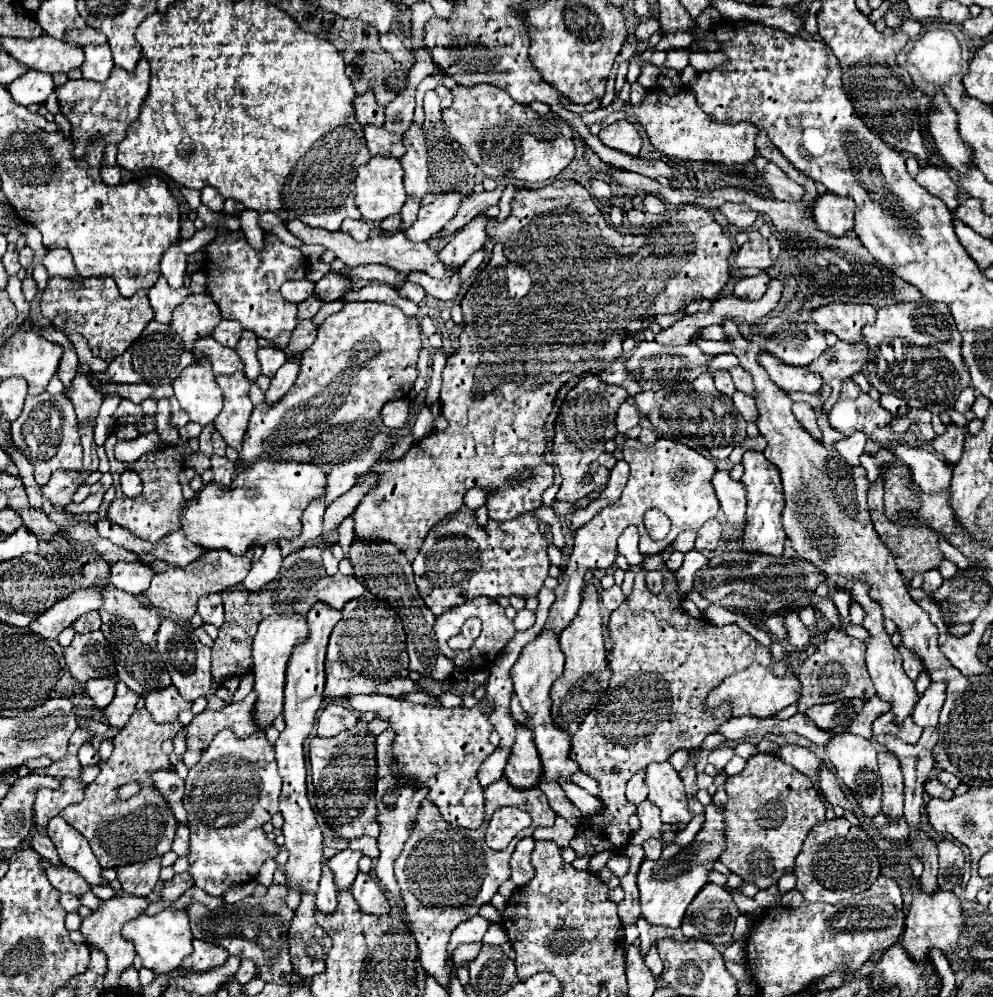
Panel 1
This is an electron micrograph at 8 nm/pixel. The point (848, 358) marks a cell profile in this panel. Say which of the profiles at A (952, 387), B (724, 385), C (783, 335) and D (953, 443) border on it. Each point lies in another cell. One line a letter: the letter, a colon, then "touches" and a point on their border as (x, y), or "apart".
A: touches (867, 352)
B: apart
C: touches (817, 357)
D: apart

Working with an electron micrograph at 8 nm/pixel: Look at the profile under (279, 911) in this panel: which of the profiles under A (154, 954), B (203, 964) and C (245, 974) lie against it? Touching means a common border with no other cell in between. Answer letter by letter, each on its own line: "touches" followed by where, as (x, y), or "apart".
A: touches (189, 923)
B: touches (212, 942)
C: touches (254, 961)

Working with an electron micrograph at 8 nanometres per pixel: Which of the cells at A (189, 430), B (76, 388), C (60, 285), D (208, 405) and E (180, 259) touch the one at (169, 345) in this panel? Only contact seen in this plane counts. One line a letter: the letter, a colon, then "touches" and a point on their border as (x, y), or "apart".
A: apart
B: touches (94, 388)
C: touches (132, 342)
D: touches (183, 369)
E: apart

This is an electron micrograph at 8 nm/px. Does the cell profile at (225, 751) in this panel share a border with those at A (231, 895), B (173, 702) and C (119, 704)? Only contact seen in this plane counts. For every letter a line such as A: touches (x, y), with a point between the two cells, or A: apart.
A: touches (236, 886)
B: apart
C: apart

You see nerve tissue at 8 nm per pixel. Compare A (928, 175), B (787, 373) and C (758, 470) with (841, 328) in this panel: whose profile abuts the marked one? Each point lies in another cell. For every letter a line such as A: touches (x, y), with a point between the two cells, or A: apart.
A: apart
B: apart
C: apart

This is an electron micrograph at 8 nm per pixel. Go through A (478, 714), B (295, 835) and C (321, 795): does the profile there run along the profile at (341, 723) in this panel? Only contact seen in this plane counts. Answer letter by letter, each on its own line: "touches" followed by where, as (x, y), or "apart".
A: touches (352, 708)
B: touches (317, 714)
C: touches (338, 732)

